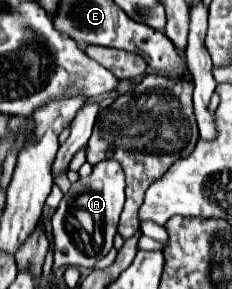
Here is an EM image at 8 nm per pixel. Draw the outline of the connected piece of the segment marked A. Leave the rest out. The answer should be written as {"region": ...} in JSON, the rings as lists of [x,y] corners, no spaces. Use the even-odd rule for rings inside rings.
{"region":[[[106,159],[98,163],[96,169],[86,179],[78,179],[72,183],[70,191],[64,195],[60,207],[52,215],[52,233],[54,233],[54,263],[52,271],[62,265],[88,267],[92,269],[102,257],[112,249],[112,241],[116,235],[118,219],[124,207],[124,173],[120,171],[120,163],[114,159]],[[82,231],[98,231],[82,243]]]}

